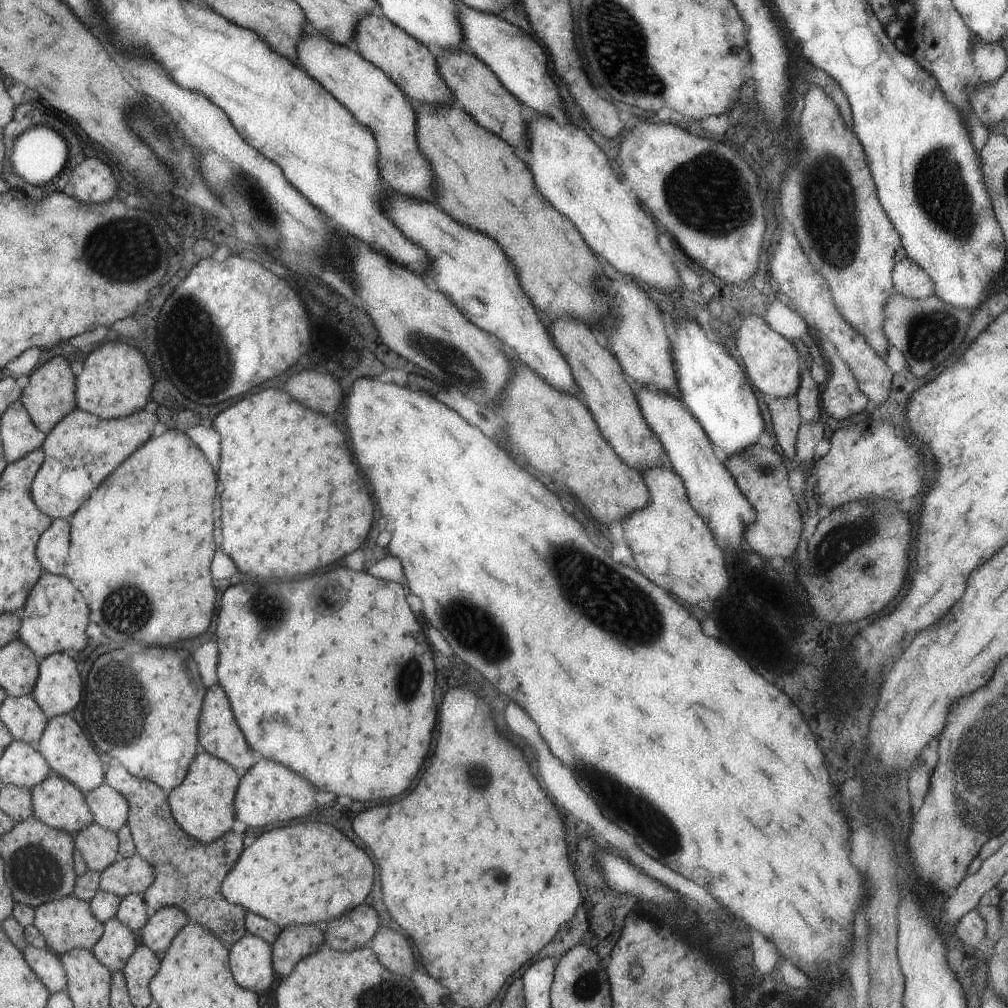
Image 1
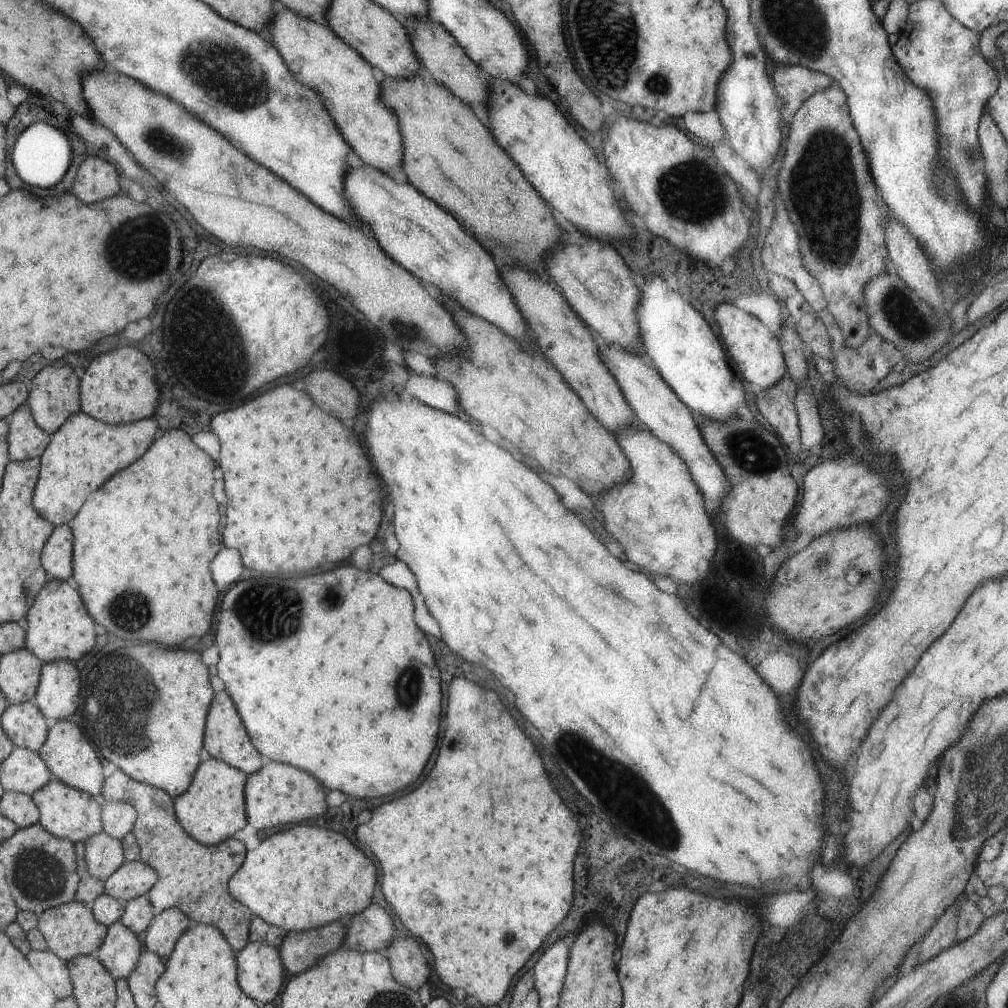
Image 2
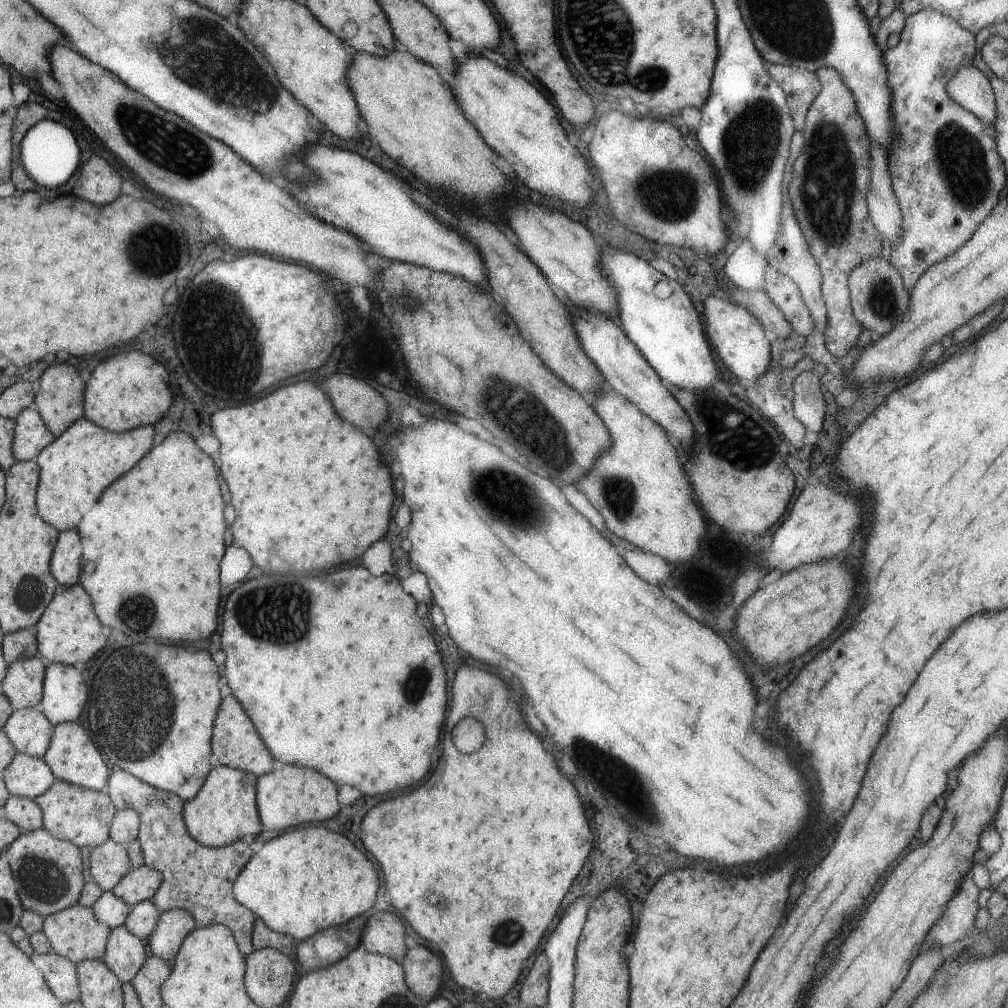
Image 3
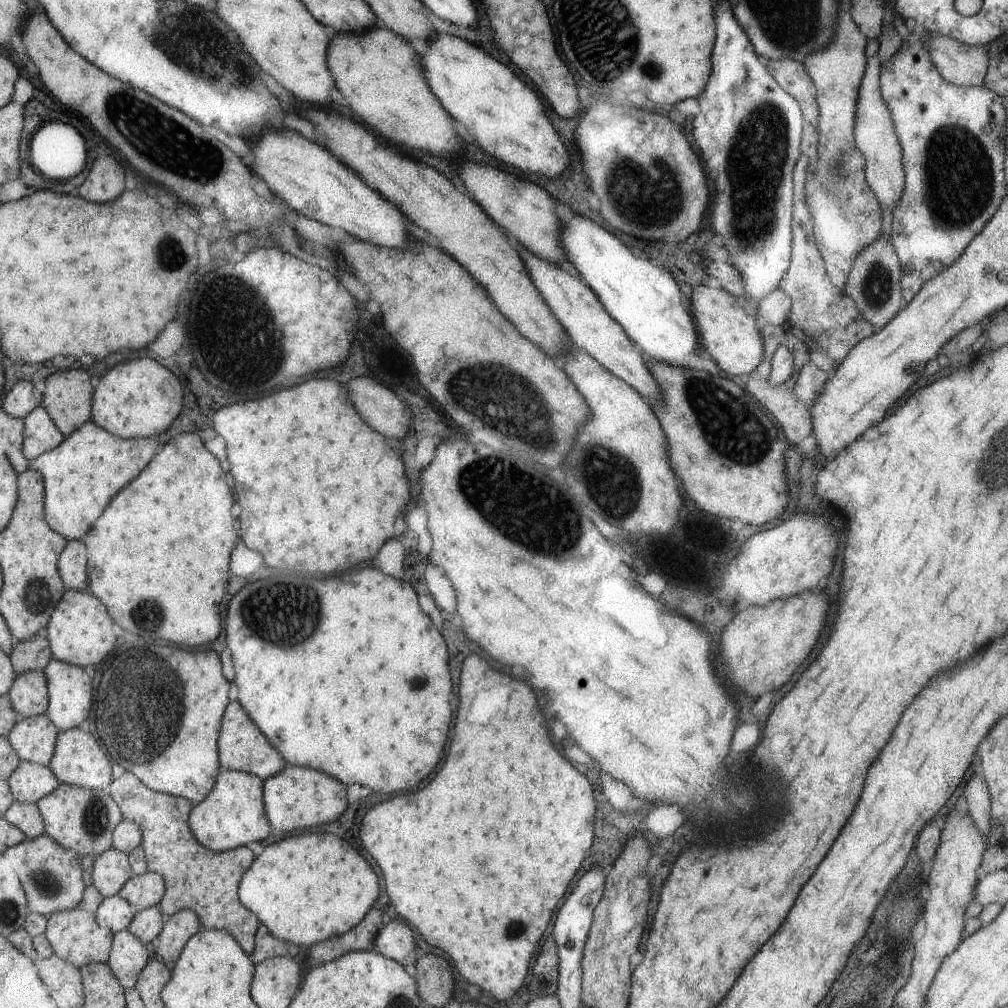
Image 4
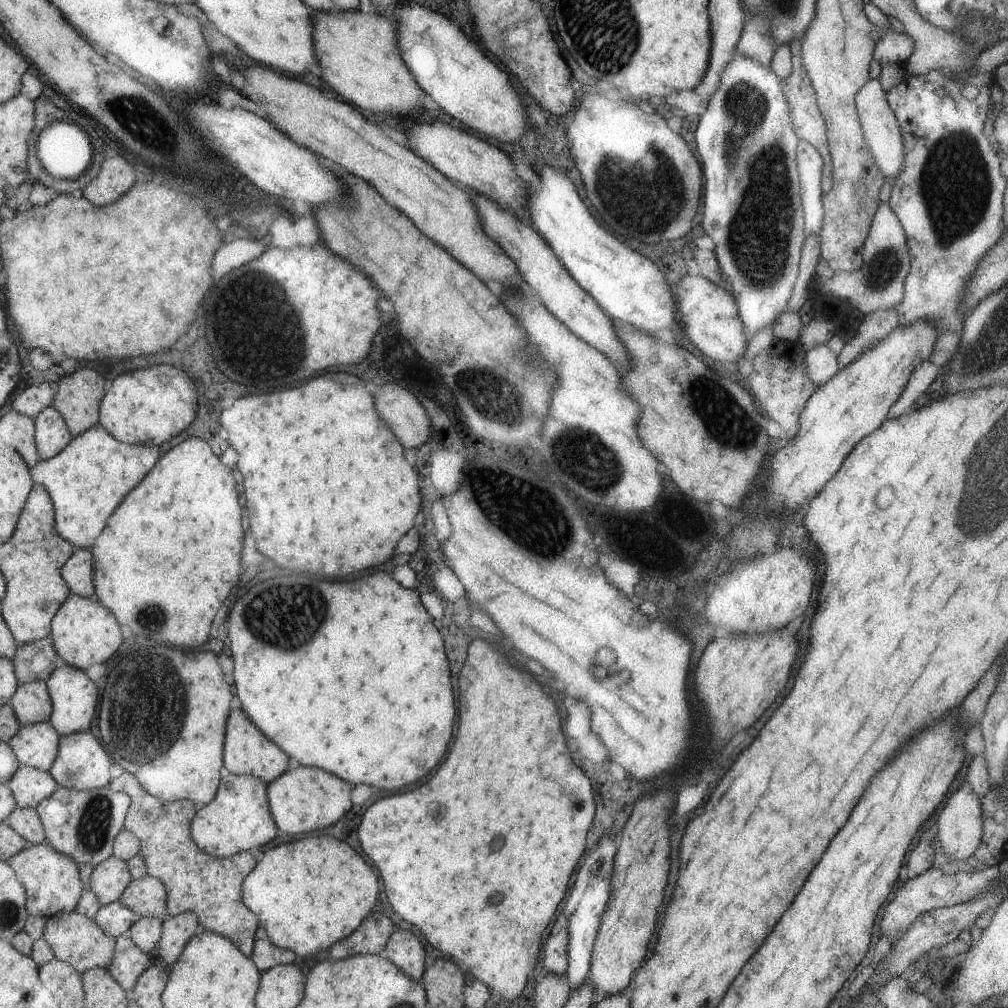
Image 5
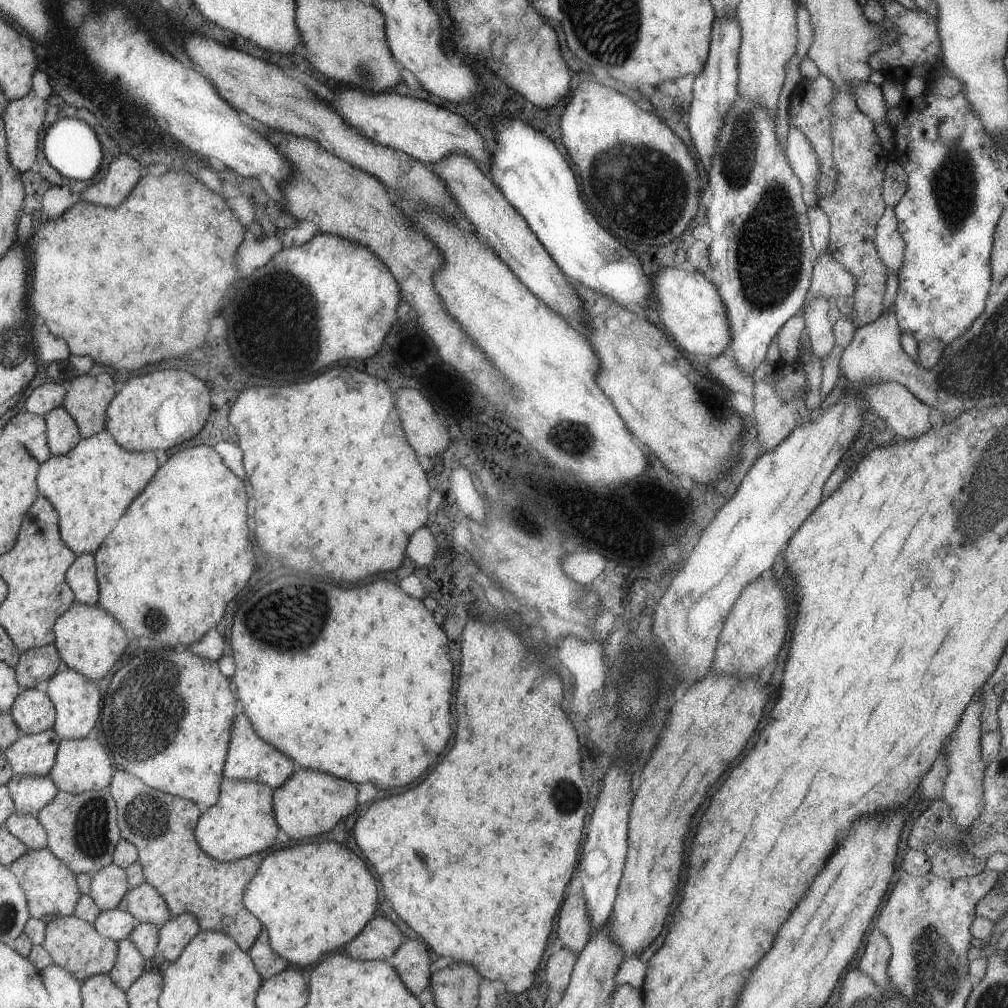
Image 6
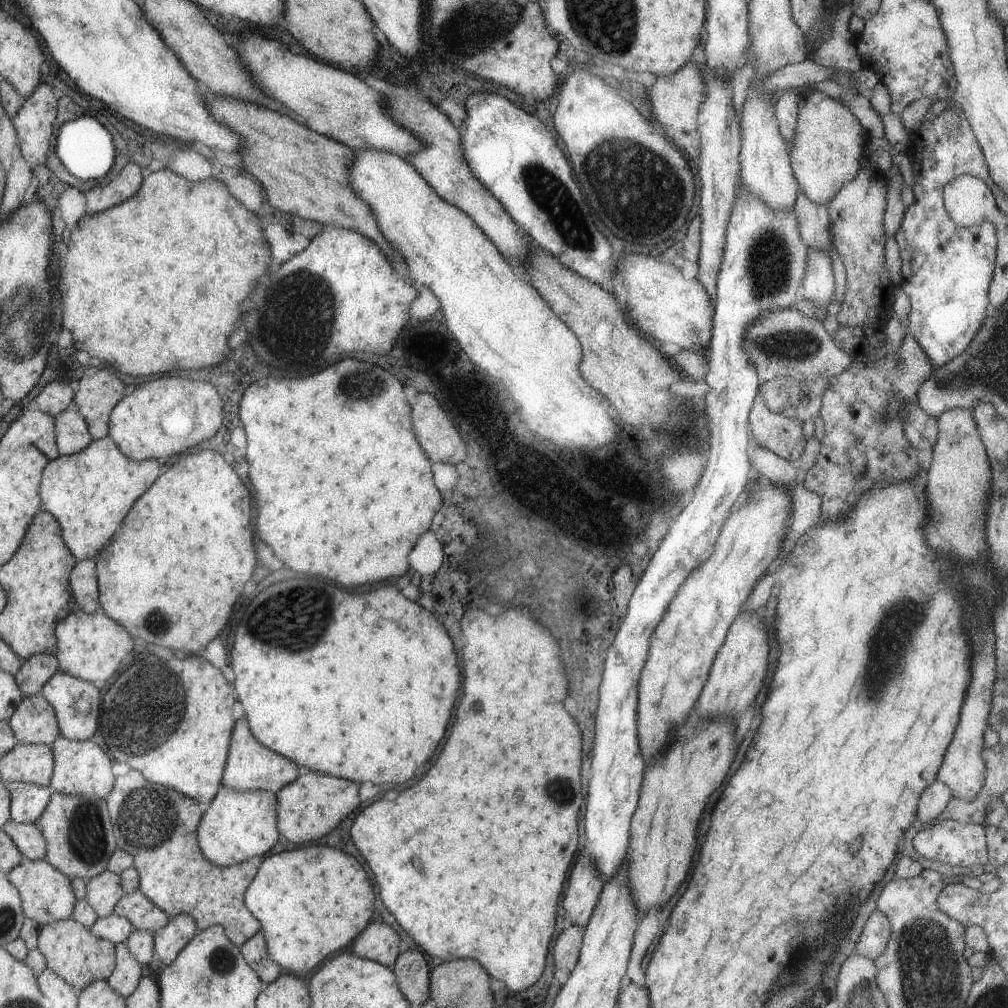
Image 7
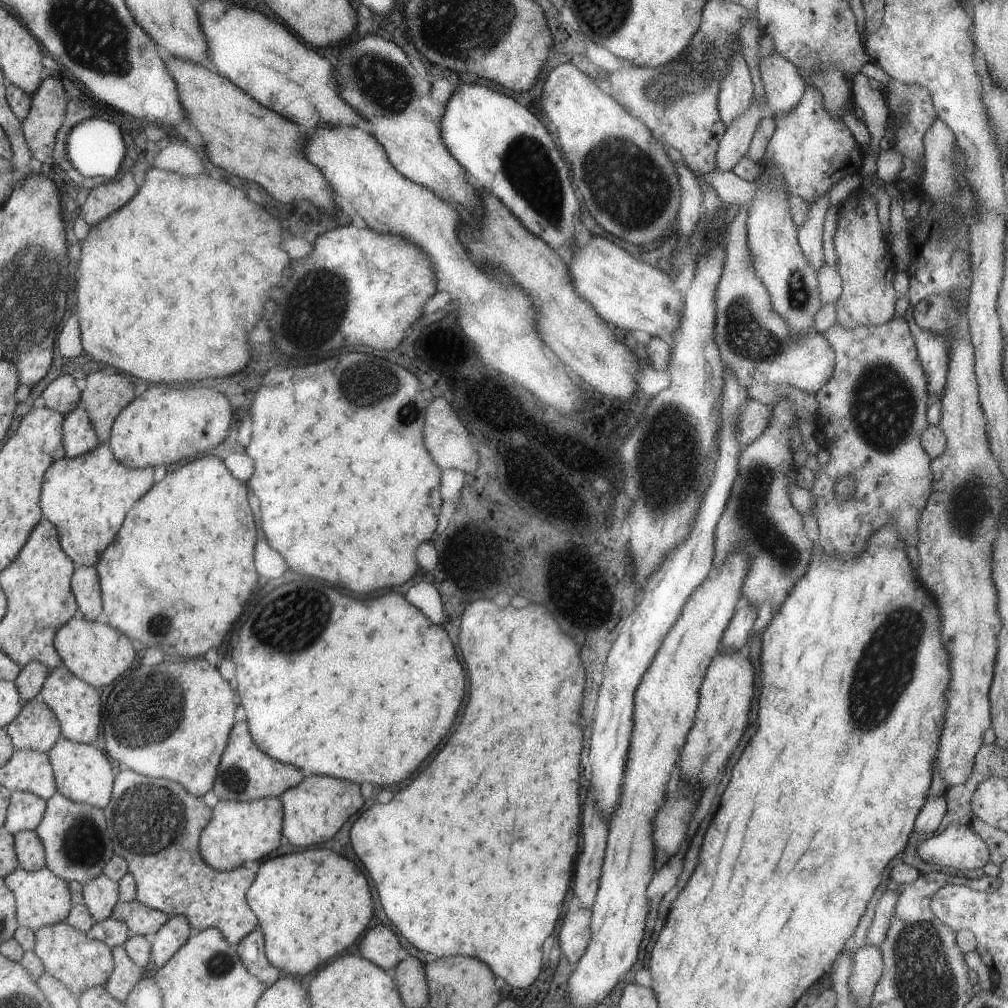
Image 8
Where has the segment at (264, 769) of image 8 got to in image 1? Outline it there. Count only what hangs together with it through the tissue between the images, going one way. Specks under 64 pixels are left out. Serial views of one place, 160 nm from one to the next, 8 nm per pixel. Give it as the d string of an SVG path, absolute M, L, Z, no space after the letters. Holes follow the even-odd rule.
M218 684L206 687L204 692L198 718L197 738L198 743L203 746L205 752L208 752L212 757L218 758L220 761L226 762L240 773L254 765L253 762L255 760L253 760L251 755L252 750L235 722L230 702L225 696L224 690Z

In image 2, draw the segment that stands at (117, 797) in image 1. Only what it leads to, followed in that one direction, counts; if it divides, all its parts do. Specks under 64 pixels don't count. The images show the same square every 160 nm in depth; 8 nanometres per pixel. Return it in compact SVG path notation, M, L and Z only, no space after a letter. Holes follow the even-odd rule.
M102 795L94 799L99 804L102 832L121 841L121 838L131 831L137 816L135 810L125 802L105 800Z

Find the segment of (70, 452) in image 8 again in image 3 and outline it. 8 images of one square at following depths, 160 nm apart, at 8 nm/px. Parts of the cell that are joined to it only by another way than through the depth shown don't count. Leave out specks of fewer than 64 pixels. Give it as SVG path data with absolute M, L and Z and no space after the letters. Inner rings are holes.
M34 408L23 409L14 419L12 453L16 461L34 459L54 436Z

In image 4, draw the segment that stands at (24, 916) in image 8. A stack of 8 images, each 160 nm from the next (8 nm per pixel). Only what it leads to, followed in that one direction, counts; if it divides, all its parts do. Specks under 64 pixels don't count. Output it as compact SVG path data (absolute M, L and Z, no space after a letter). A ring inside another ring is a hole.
M43 834L34 839L26 838L6 848L2 854L18 876L29 912L48 917L62 910L74 909L81 900L86 886L82 881L80 856L72 850L64 849L51 837Z

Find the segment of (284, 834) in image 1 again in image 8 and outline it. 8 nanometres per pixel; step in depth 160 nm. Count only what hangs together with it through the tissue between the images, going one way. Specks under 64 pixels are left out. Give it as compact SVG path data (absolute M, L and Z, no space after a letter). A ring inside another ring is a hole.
M319 848L265 859L246 890L246 901L262 930L269 962L296 978L349 948L374 913L365 874L347 858Z

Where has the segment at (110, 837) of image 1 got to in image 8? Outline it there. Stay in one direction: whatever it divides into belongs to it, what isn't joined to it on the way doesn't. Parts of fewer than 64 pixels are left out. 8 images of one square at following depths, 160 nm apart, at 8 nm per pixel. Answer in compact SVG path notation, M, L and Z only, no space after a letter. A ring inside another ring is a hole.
M103 874L96 876L82 883L82 899L95 923L105 920L118 901L118 884Z

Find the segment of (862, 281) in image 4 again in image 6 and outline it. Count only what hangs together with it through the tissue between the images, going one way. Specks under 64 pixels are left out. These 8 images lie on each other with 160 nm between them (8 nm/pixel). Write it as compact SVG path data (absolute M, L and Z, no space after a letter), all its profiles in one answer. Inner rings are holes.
M885 207L877 221L875 234L876 251L886 272L893 271L897 274L902 261L904 242L897 230L897 219L893 207ZM823 251L817 258L813 258L812 277L810 279L811 282L805 296L804 304L806 303L806 298L811 295L823 295L830 301L838 296L852 296L854 279L852 278L851 273L826 251Z

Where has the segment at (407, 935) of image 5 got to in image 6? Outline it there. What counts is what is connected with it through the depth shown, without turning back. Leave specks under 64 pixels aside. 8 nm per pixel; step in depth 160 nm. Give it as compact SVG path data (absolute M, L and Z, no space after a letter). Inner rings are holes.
M403 938L399 948L392 955L393 968L403 986L419 998L430 983L429 954L424 942L419 939Z

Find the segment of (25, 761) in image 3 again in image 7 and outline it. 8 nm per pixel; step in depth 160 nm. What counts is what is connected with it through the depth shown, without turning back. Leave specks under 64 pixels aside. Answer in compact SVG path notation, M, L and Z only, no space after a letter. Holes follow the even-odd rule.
M29 783L5 784L10 794L10 820L14 823L34 823L47 806L52 790Z

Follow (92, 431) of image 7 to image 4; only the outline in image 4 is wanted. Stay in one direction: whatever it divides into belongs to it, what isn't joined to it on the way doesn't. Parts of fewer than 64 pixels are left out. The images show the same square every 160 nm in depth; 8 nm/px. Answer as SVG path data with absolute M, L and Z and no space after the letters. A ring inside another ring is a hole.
M58 370L44 384L41 404L64 437L91 421L94 389L85 370Z

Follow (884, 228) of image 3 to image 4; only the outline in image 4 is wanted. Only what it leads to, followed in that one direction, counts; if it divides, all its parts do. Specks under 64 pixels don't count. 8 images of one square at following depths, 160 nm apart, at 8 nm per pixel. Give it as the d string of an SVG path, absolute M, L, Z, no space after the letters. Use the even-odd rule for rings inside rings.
M876 56L866 59L856 98L853 136L857 150L865 159L864 175L867 184L872 188L880 206L887 205L892 210L902 193L904 170L901 162L902 148L895 134L890 112L880 95L880 65Z

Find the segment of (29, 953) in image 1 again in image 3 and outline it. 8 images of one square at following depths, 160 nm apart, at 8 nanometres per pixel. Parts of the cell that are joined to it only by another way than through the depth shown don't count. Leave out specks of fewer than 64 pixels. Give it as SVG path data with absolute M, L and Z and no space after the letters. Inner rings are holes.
M35 951L31 953L31 962L39 968L47 986L61 1004L80 1000L74 962L53 952L40 955Z

